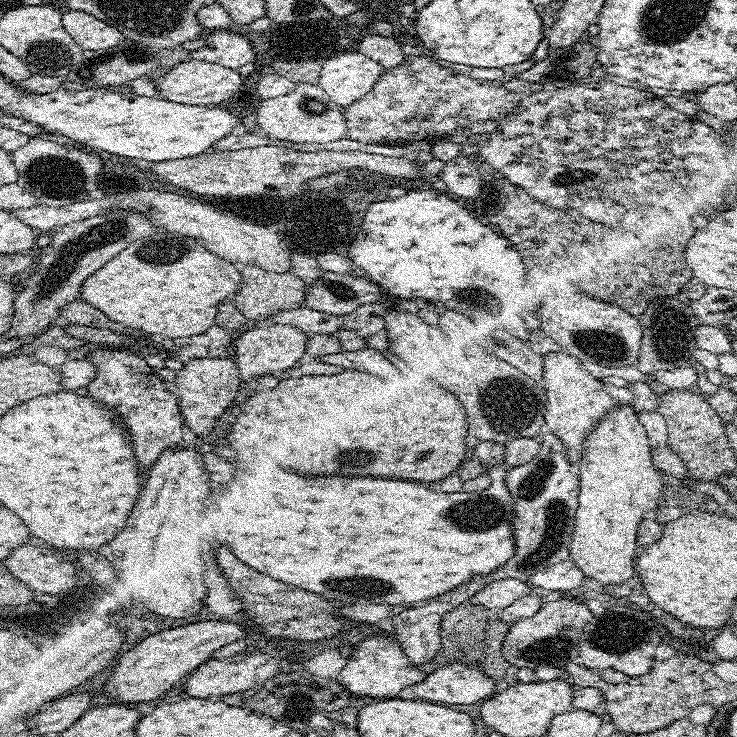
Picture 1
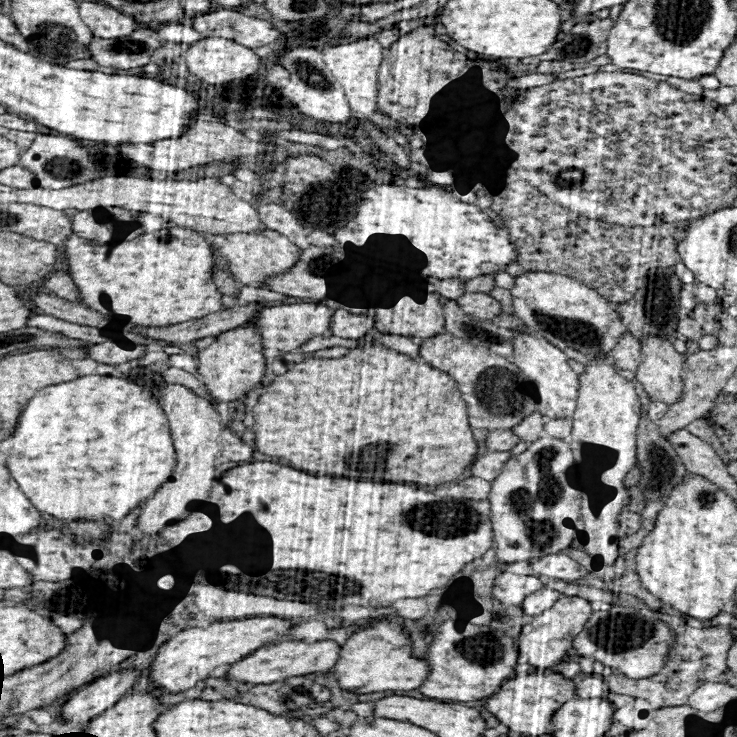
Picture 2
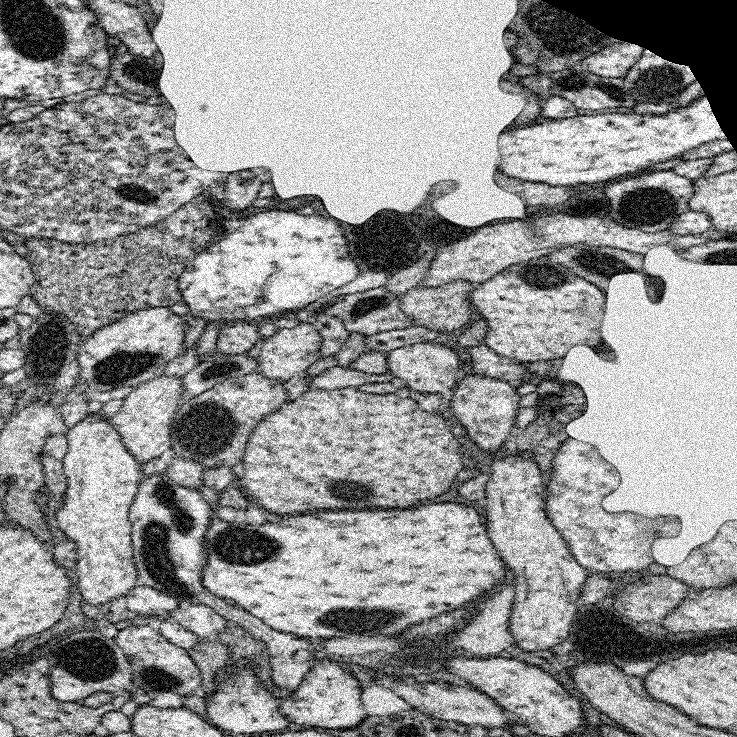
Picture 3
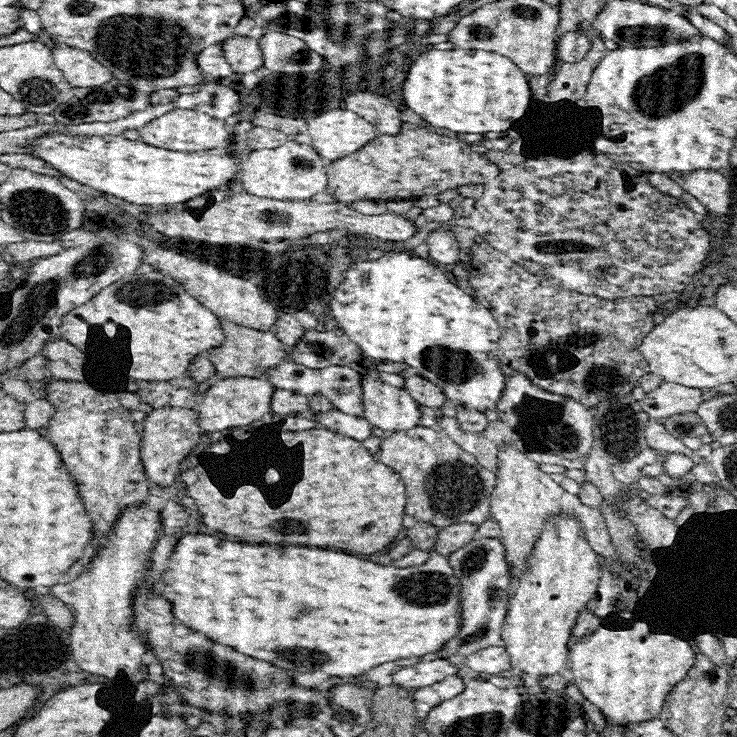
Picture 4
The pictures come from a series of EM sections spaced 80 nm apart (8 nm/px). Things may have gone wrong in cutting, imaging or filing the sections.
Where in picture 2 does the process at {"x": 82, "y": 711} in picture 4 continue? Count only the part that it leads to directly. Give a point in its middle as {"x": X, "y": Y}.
{"x": 191, "y": 656}

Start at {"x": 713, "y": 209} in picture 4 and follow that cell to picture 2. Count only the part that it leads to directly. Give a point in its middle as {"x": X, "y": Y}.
{"x": 734, "y": 70}

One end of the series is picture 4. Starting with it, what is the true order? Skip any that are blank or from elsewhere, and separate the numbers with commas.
4, 1, 3, 2

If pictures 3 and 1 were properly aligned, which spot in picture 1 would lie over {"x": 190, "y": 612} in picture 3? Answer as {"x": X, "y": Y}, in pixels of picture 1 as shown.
{"x": 520, "y": 581}

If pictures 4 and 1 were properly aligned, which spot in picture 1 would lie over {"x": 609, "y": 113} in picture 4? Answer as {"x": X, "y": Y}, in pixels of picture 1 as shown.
{"x": 619, "y": 40}

